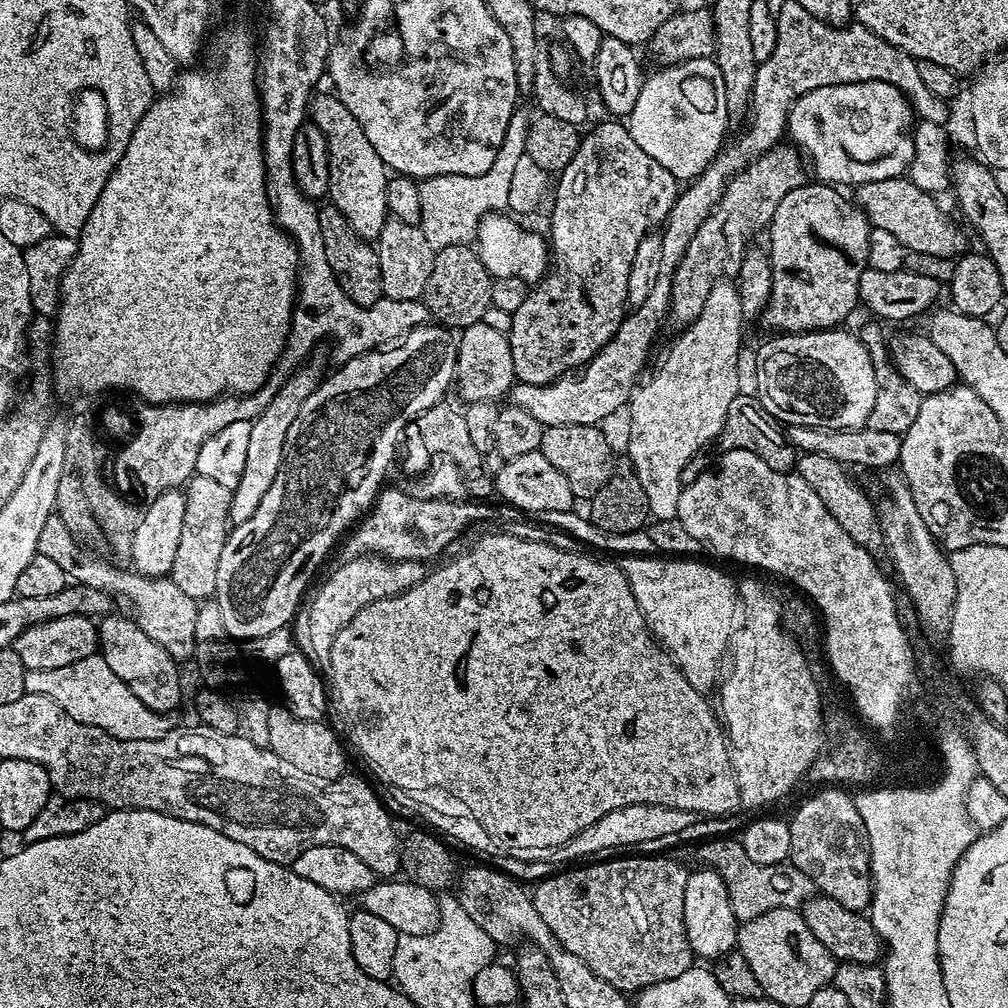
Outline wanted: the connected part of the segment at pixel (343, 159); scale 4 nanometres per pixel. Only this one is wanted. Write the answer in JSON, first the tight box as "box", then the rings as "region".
{"box":[310,92,390,242],"region":[[[322,92],[313,95],[310,101],[310,120],[316,125],[316,129],[322,132],[325,136],[325,142],[328,143],[330,178],[328,179],[327,199],[349,220],[355,234],[360,235],[366,241],[375,242],[382,234],[382,226],[390,219],[387,206],[390,169],[382,162],[382,158],[378,158],[378,150],[374,150],[374,146],[370,146],[370,138],[366,138],[366,130],[362,130],[358,118],[340,101],[339,95],[333,94],[331,96],[328,92]]]}

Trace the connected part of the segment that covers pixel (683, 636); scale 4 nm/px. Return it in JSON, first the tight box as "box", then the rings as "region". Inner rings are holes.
{"box":[618,555,738,694],"region":[[[625,555],[619,561],[618,567],[624,571],[624,577],[630,582],[630,590],[634,594],[634,598],[638,602],[640,612],[644,616],[645,622],[648,623],[648,630],[656,637],[657,641],[662,645],[665,652],[671,656],[672,661],[680,667],[680,672],[686,678],[686,682],[690,682],[690,686],[694,686],[694,690],[708,694],[717,687],[718,672],[716,676],[716,667],[720,664],[720,659],[724,656],[724,651],[729,651],[730,641],[734,629],[738,624],[738,584],[734,579],[731,580],[726,573],[720,568],[715,568],[712,564],[703,564],[700,558],[657,558],[655,555]]]}

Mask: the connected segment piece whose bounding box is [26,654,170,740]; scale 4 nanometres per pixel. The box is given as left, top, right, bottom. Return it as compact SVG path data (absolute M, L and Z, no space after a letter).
M100 654L87 656L70 666L54 670L29 671L26 693L30 692L37 692L58 702L58 706L62 706L70 718L98 726L111 736L123 740L153 740L163 736L170 728L161 713L150 710L150 706L142 706L142 702L134 698L126 682L122 682L122 678L118 678L118 674L106 666L104 657Z

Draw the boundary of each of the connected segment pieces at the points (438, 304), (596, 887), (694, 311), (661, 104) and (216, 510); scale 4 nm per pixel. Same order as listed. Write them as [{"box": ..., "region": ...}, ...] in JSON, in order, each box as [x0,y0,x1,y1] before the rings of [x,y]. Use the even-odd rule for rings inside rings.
[{"box":[422,244,494,330],"region":[[[455,244],[439,249],[433,255],[430,278],[426,282],[422,299],[428,308],[429,317],[435,318],[449,329],[463,330],[485,319],[484,311],[492,300],[492,284],[494,285],[494,277],[486,270],[475,247]]]},{"box":[531,856,694,994],"region":[[[624,856],[621,860],[604,860],[601,864],[590,863],[594,862],[585,863],[584,865],[588,864],[585,868],[572,868],[569,872],[560,872],[557,876],[546,877],[537,886],[536,892],[531,893],[534,906],[538,910],[542,922],[546,922],[546,926],[552,931],[552,937],[567,952],[574,954],[574,958],[578,958],[583,964],[590,966],[590,970],[594,970],[594,974],[598,974],[598,978],[610,982],[615,988],[619,988],[628,994],[635,993],[654,982],[666,982],[670,978],[678,978],[678,974],[682,974],[687,968],[693,967],[694,957],[690,942],[686,938],[686,922],[684,921],[684,899],[686,898],[689,869],[683,868],[678,861],[671,860],[668,856]]]},{"box":[668,142,806,326],"region":[[[784,142],[777,144],[770,151],[755,157],[747,167],[737,172],[729,180],[728,187],[724,189],[724,197],[720,199],[715,210],[702,222],[702,226],[698,226],[698,234],[694,234],[694,238],[690,238],[690,246],[686,246],[686,254],[682,254],[682,262],[678,262],[672,275],[672,301],[668,311],[670,320],[673,320],[674,323],[680,324],[679,326],[687,326],[695,322],[698,314],[702,314],[702,310],[706,306],[706,298],[710,298],[717,283],[725,278],[738,276],[745,249],[750,244],[748,227],[752,223],[767,226],[774,218],[774,210],[778,206],[778,202],[782,202],[782,198],[786,198],[786,194],[790,194],[790,190],[798,190],[798,186],[802,186],[806,182],[804,164],[800,161],[801,153],[795,147],[787,148],[786,144]]]},{"box":[626,56,730,182],"region":[[[703,56],[683,64],[661,67],[647,77],[638,103],[626,118],[630,138],[668,168],[677,182],[691,182],[702,175],[712,159],[725,147],[724,131],[730,127],[726,110],[726,86],[715,59]]]},{"box":[170,475,232,602],"region":[[[193,475],[186,485],[186,514],[182,514],[182,538],[174,553],[174,566],[170,578],[178,590],[190,594],[197,602],[215,597],[218,586],[218,562],[228,541],[230,531],[230,504],[232,489],[214,482],[214,478]]]}]

